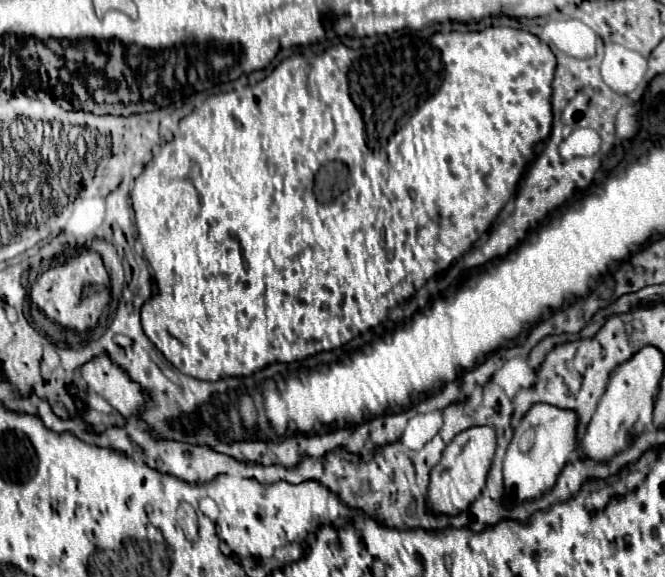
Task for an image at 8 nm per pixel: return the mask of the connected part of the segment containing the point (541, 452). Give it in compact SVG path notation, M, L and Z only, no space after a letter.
M545 402L531 406L521 424L515 428L515 436L503 460L505 490L507 496L513 498L513 502L539 498L539 494L545 494L555 484L555 478L565 466L569 454L579 448L581 440L577 430L579 430L579 414L575 410L557 408Z

